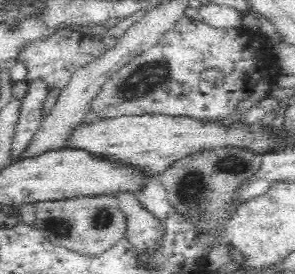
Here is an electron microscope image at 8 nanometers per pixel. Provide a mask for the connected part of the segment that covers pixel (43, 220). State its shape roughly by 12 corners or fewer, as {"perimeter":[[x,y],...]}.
{"perimeter":[[111,194],[34,204],[51,244],[104,252],[126,235]]}

